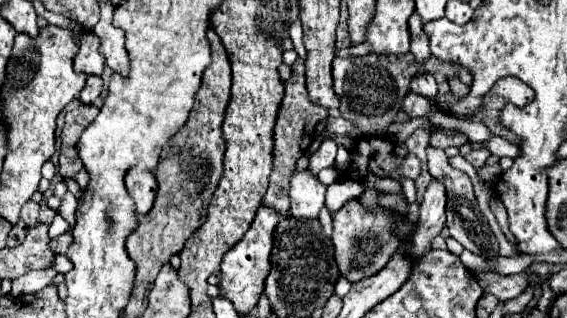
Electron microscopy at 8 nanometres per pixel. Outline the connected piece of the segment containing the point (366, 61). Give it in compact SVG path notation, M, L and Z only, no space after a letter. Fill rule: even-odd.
M368 54L358 58L336 58L332 64L334 92L340 98L340 116L360 128L364 136L384 136L388 126L394 122L396 114L402 110L402 102L410 90L410 82L418 74L442 74L448 80L460 78L464 84L472 84L472 76L462 66L452 66L430 58L428 62L416 62L412 54L404 56L380 56Z

